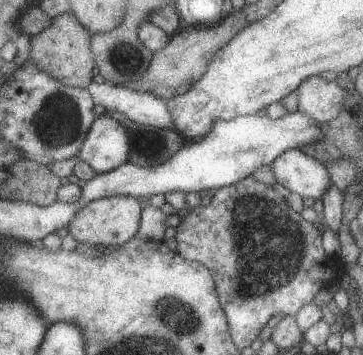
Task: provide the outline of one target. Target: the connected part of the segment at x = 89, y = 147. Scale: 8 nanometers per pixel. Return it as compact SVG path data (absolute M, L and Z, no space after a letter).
M103 113L91 122L77 157L98 174L128 162L130 152L127 128Z

